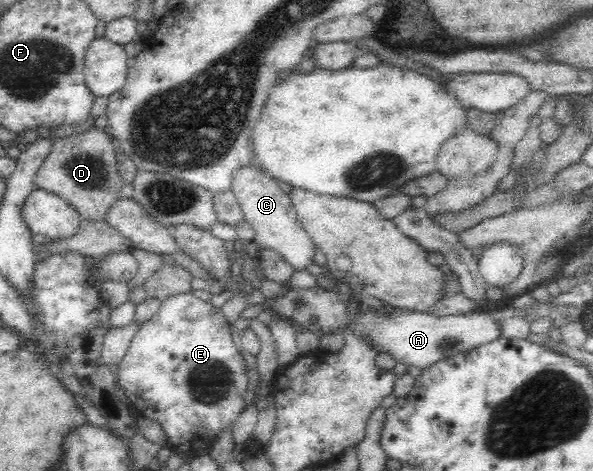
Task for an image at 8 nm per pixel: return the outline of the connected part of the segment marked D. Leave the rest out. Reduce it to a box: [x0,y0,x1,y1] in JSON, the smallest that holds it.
[33,126,125,219]

